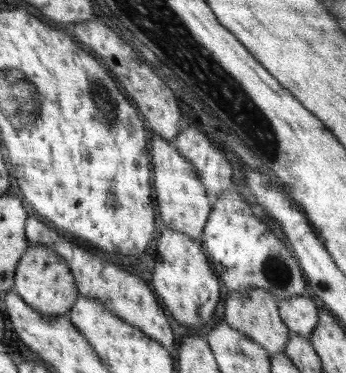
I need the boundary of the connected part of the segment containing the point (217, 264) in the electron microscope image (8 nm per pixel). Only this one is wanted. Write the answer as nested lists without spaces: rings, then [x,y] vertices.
[[[235,185],[227,191],[221,191],[215,205],[211,207],[200,241],[210,267],[221,281],[224,293],[233,291],[243,295],[247,289],[263,289],[271,293],[277,304],[283,299],[305,295],[305,273],[299,270],[295,256],[271,229],[254,215],[253,207],[245,196],[245,193],[237,191]]]

